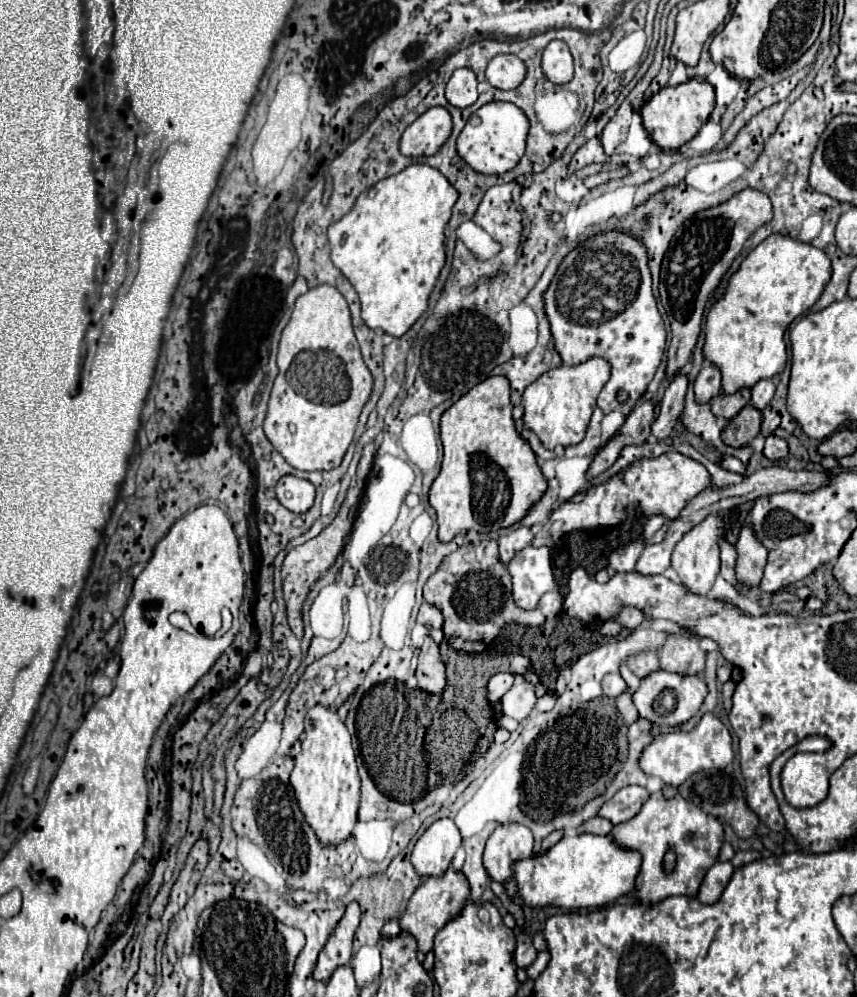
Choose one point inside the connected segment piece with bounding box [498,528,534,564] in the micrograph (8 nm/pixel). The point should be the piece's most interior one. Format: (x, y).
(519, 538)

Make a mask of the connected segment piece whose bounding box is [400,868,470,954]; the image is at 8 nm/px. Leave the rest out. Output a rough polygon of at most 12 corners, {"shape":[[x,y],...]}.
{"shape":[[462,872],[428,878],[408,900],[400,930],[420,952],[464,906]]}

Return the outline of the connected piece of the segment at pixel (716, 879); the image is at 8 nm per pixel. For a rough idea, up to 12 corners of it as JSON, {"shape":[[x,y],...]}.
{"shape":[[716,862],[696,894],[702,904],[714,904],[730,882],[734,866]]}

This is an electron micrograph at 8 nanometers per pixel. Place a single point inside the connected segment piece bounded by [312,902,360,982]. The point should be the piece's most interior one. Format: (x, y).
(338, 950)

